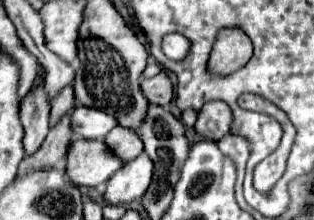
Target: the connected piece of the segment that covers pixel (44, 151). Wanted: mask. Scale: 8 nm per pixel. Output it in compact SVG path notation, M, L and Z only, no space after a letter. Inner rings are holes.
M65 114L55 124L51 124L51 130L45 142L41 144L41 148L33 156L27 156L21 162L19 174L27 174L29 170L35 170L41 166L65 166L65 156L71 142L73 142L71 114Z

